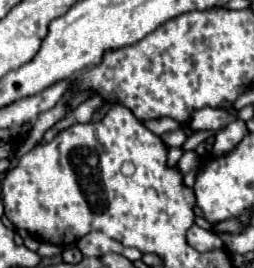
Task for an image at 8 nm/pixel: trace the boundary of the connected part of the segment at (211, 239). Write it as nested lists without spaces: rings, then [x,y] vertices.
[[[192,225],[188,229],[188,243],[196,249],[196,251],[212,251],[212,249],[220,249],[224,243],[218,235],[198,227],[198,225]]]

